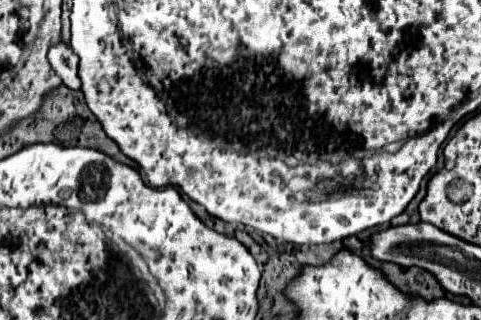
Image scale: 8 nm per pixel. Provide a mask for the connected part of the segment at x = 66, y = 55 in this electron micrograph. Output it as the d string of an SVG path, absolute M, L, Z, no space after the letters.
M63 40L49 48L49 62L51 62L53 70L61 76L63 84L69 86L69 88L79 88L81 86L79 76L77 76L77 60L79 58L73 54L71 46L65 44Z

